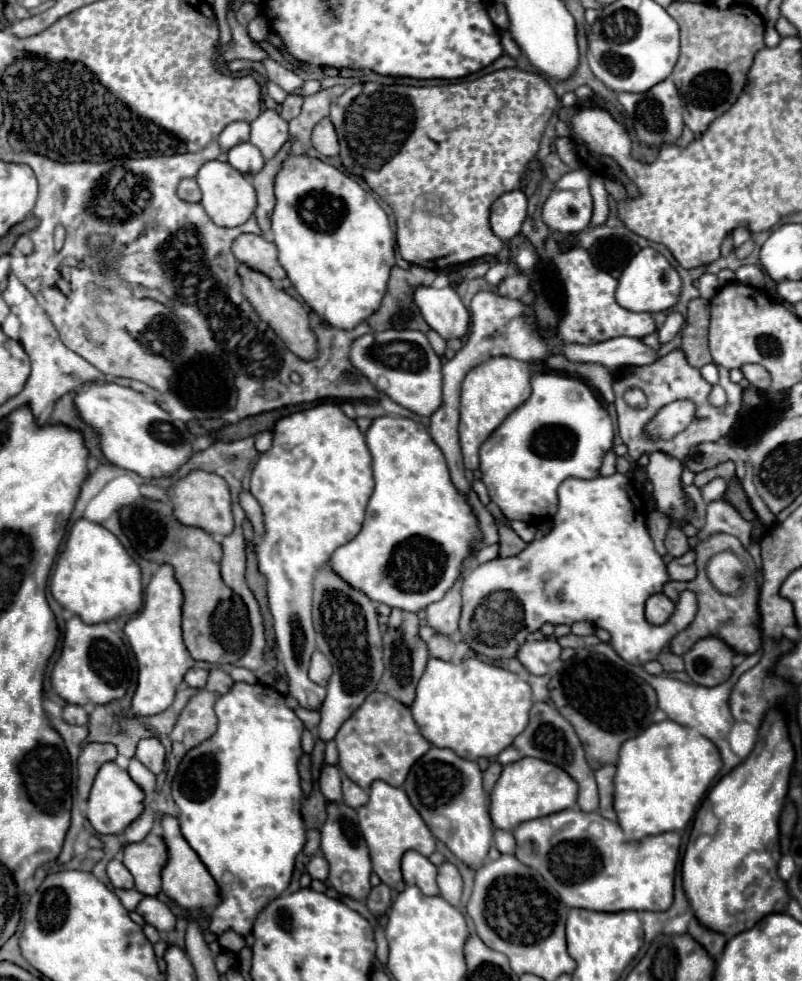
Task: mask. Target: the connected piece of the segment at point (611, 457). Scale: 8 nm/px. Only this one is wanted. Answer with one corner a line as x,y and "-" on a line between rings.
610,450
606,456
604,456
604,462
602,462
602,468
600,468
600,474
602,476
610,476
616,472
616,459
614,450

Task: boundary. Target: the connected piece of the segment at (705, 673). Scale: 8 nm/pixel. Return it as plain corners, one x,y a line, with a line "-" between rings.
708,636
696,642
692,650
684,654
688,676
702,686
718,686
732,674
734,650
720,638

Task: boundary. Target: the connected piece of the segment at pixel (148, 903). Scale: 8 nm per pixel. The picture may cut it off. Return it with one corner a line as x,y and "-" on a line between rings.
144,896
144,900
136,908
138,914
144,916
148,924
152,924
158,932
170,932
176,926
176,916
170,912
170,908
160,902
154,896

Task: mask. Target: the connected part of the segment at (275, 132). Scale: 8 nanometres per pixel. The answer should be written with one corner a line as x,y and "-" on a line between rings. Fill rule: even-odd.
264,110
252,124
250,124
250,142
262,152
266,160
274,158
282,144
290,138
288,122
278,116
276,110

